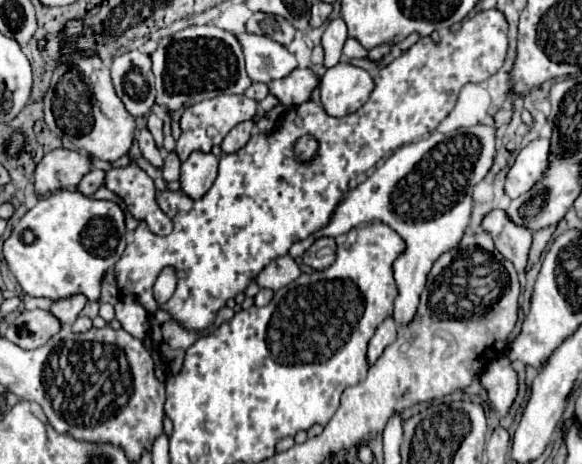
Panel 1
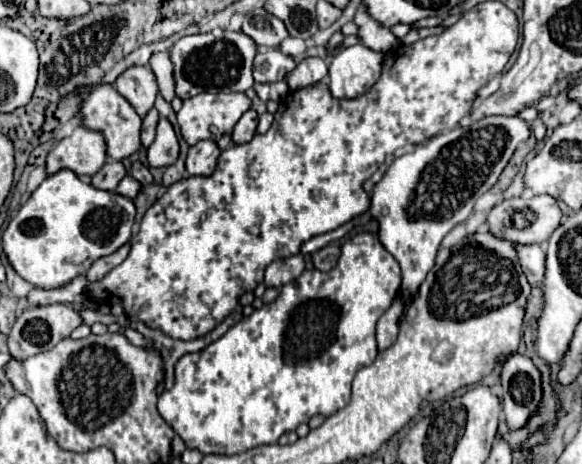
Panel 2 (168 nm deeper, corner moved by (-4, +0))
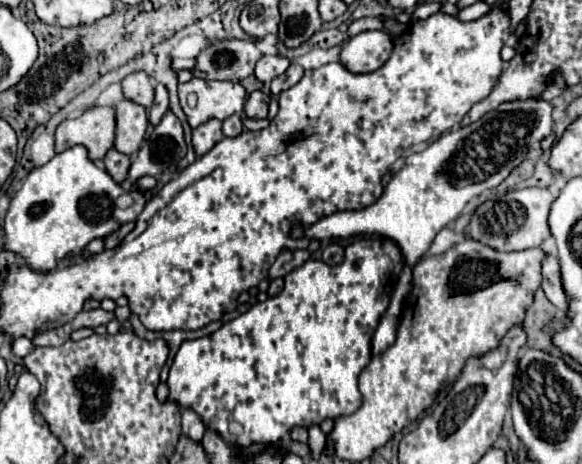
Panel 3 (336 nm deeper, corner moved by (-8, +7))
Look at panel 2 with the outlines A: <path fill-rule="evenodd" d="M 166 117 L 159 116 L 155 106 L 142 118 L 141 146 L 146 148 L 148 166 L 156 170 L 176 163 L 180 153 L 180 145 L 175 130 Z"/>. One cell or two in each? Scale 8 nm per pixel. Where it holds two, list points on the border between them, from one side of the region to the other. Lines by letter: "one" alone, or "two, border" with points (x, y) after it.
A: two, border (159, 116), (153, 141), (146, 148)

